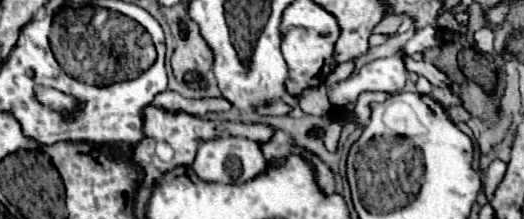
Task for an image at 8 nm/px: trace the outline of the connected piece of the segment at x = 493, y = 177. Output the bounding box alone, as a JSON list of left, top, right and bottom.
[484,160,506,200]

